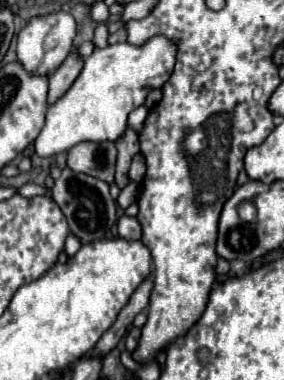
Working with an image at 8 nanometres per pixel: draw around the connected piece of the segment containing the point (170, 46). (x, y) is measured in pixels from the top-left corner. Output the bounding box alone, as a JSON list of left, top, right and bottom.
[34,36,176,158]

